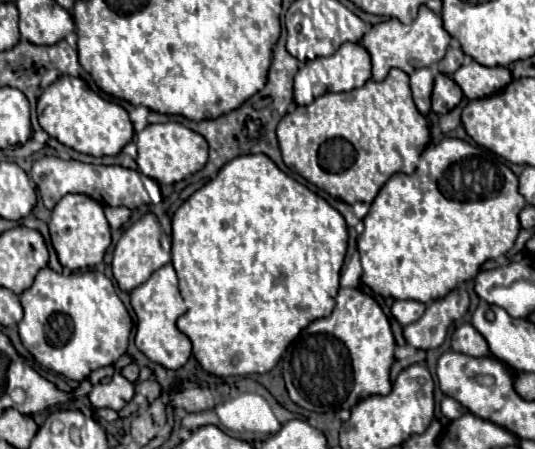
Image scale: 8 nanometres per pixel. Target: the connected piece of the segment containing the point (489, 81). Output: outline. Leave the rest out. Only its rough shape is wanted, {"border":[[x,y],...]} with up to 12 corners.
{"border":[[472,60],[452,74],[466,98],[476,100],[510,84],[510,68]]}

